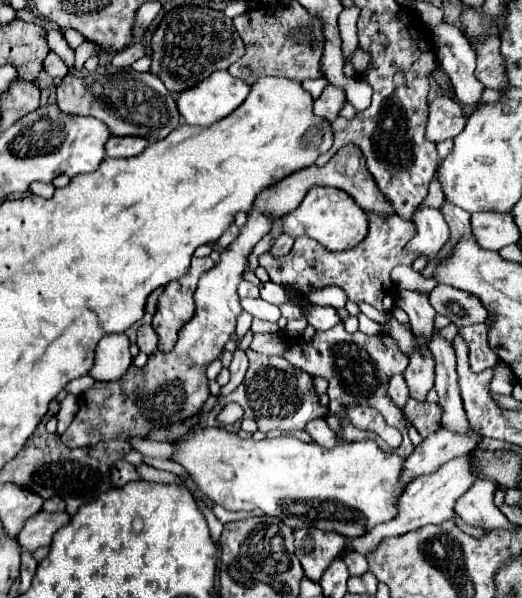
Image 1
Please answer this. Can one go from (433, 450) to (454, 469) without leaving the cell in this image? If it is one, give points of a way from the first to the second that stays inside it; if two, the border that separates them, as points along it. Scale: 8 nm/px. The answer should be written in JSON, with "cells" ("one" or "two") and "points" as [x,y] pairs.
{"cells":"two","points":[[422,477],[428,477],[429,474],[436,473],[437,470],[441,469],[441,466],[444,466],[449,460],[453,460],[453,458],[470,454]]}

